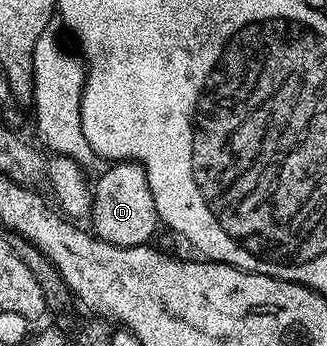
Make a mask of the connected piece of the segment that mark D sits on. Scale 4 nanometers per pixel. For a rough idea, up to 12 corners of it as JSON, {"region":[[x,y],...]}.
{"region":[[140,162],[94,179],[89,229],[146,246],[160,226]]}

